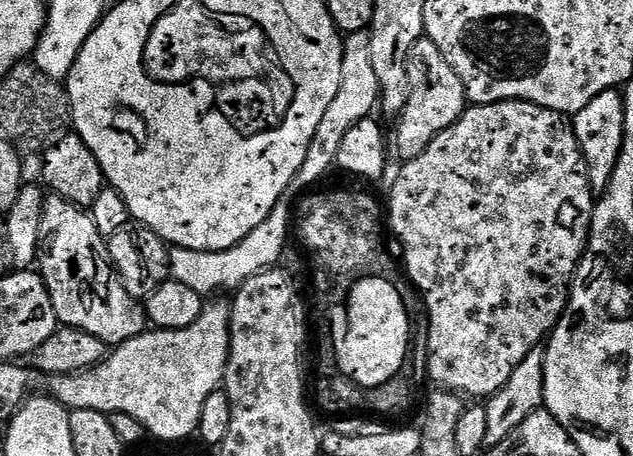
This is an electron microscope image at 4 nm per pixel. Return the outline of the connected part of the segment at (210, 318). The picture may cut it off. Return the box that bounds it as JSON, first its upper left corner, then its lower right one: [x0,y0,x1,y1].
[46,302,231,439]

